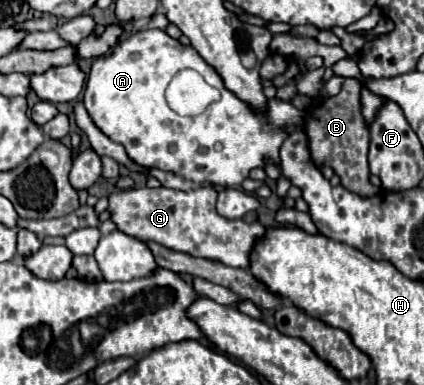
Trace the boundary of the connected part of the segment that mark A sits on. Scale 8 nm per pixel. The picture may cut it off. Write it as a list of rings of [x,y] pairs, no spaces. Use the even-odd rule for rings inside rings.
[[[148,29],[148,31],[136,31],[130,37],[122,39],[112,47],[110,53],[94,59],[92,71],[88,75],[86,87],[84,87],[84,107],[90,113],[94,125],[108,135],[114,143],[120,143],[128,157],[144,169],[162,169],[176,175],[182,175],[194,183],[212,183],[220,187],[234,187],[240,185],[248,173],[254,167],[262,167],[264,159],[272,159],[278,163],[278,149],[282,141],[286,139],[286,133],[282,131],[284,125],[300,125],[304,123],[306,113],[294,109],[292,103],[270,99],[268,113],[254,115],[246,103],[242,103],[232,91],[224,87],[222,77],[216,73],[214,67],[210,67],[192,45],[182,45],[180,41],[168,37],[162,29]],[[182,69],[194,69],[198,71],[212,87],[220,89],[222,97],[220,101],[212,103],[204,113],[198,117],[178,117],[176,111],[170,109],[166,101],[166,87],[172,81],[172,77]]]

